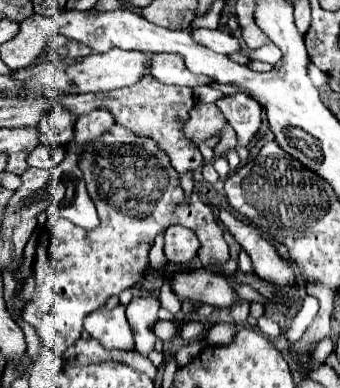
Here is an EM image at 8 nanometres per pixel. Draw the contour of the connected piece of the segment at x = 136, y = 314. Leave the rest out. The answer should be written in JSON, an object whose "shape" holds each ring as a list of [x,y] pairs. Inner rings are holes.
{"shape":[[[153,297],[133,298],[126,307],[126,317],[135,336],[135,350],[141,356],[149,356],[155,348],[154,323],[158,320],[160,302]]]}

